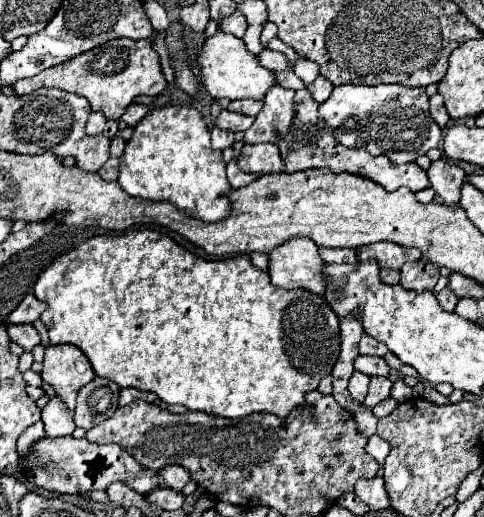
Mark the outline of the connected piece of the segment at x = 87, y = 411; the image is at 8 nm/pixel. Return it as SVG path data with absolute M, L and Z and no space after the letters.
M96 376L78 392L74 410L76 426L90 430L96 424L102 424L106 418L110 418L118 408L118 394L118 384L114 384L108 378Z

